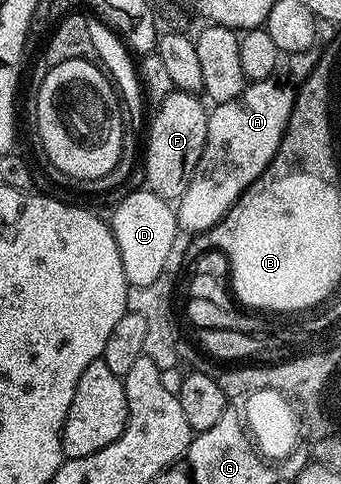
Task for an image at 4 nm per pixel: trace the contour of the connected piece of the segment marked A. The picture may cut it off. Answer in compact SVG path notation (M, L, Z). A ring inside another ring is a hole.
M269 76L263 81L250 82L238 101L215 105L208 112L207 138L201 151L201 159L197 163L189 187L185 187L185 191L174 206L175 220L184 234L187 232L187 235L194 235L213 228L227 214L229 207L233 207L235 200L263 174L267 164L275 158L275 152L285 135L285 127L289 123L289 115L295 102L295 89L286 80L283 80L284 82L275 80L274 76Z

